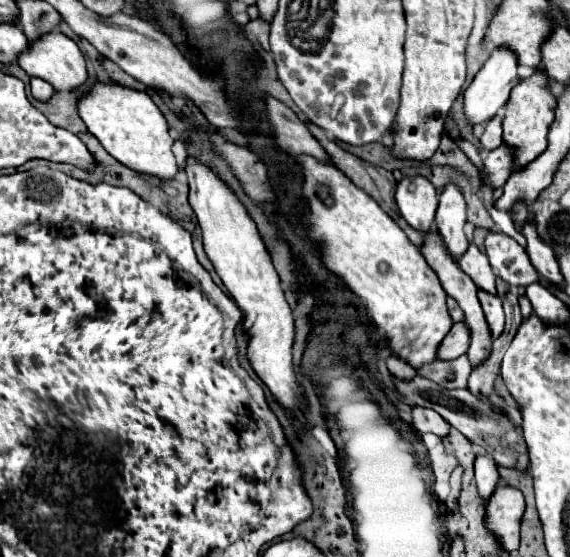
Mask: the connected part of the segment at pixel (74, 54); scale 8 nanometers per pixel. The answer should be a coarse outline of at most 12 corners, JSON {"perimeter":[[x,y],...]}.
{"perimeter":[[59,30],[29,42],[17,64],[71,92],[87,80],[79,46]]}

